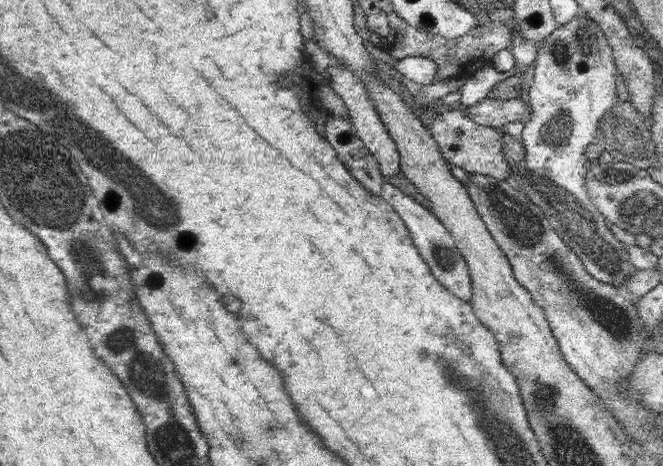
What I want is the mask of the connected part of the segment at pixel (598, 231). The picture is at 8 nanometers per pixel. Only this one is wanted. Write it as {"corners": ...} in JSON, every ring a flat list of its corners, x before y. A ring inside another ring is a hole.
{"corners":[[582,16,574,18,568,24,559,25,551,32,550,36,542,41,542,48,538,50,533,65,535,72,528,96,531,120,524,124,525,128,520,138,525,145,526,155,518,164,508,164,510,176,512,180,518,181,532,202,542,207,549,223,580,257,588,274,595,276,602,283,610,283,619,288,635,268,630,265,626,246,614,237,604,215,588,198,585,170,596,161,588,159,584,154,586,145,596,142,594,135,606,112,620,106,615,91,617,70,612,48,600,26,592,18]]}

